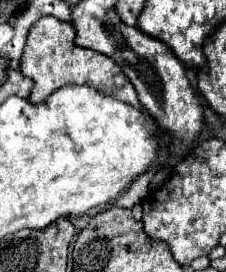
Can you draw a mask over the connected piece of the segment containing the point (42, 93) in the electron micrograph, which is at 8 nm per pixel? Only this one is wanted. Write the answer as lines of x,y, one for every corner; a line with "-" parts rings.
52,16
40,18
32,26
32,30
28,34
26,48
24,48
24,56
20,60
22,74
34,80
30,102
38,104
38,102
46,100
54,90
58,90
66,84
88,84
88,86
98,88
104,94
110,94
118,100
126,100
128,104
140,108
140,102
136,98
136,90
130,84
130,80
124,76
120,66
112,58
108,58
100,52
84,50
84,48
76,46
74,36
76,36
76,30
70,22
62,22

